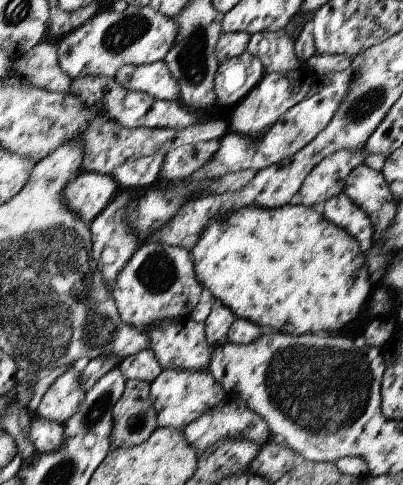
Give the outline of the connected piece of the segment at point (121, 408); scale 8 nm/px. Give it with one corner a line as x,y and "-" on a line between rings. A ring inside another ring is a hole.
127,380
125,391
113,407
110,451
145,443
158,428
148,381

